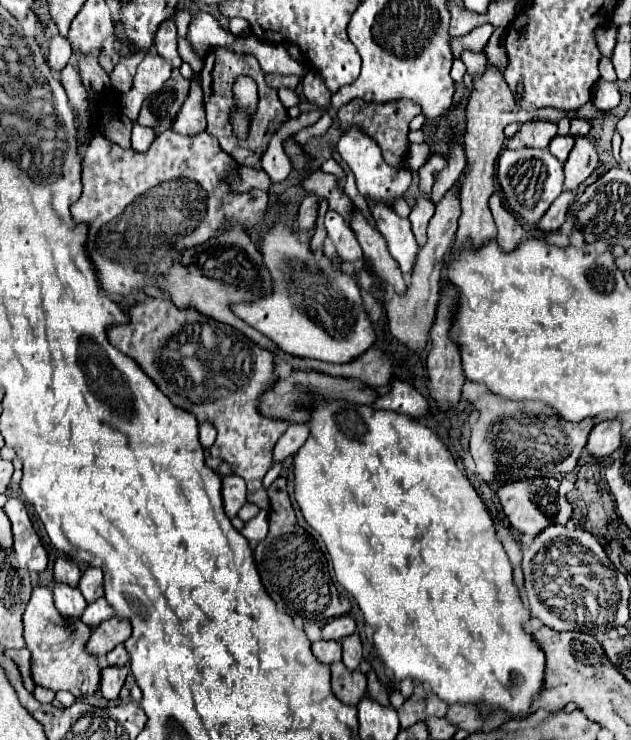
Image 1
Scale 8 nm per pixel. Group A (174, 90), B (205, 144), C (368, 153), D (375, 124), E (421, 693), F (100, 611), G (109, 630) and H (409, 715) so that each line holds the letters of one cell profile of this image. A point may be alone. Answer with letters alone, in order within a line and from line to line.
A
B
C
D
E H
F
G

